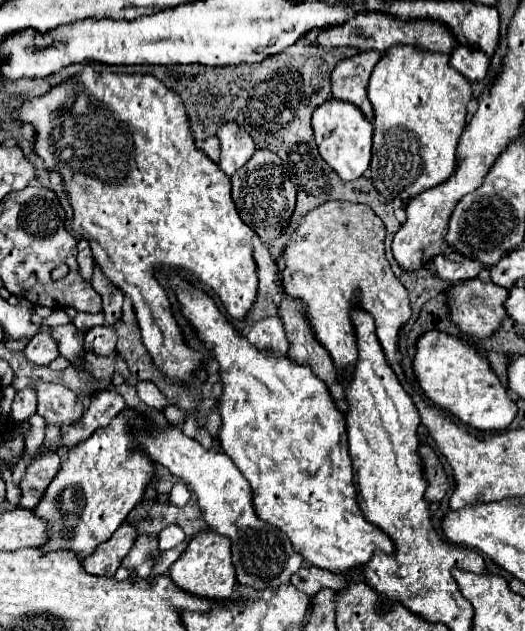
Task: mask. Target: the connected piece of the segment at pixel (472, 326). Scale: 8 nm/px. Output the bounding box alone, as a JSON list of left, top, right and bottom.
[443,277,509,345]

